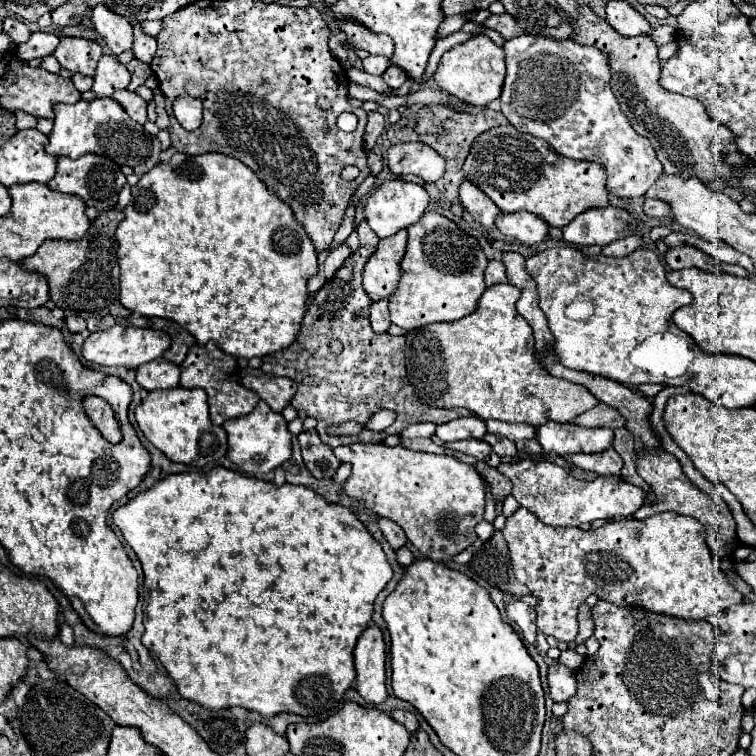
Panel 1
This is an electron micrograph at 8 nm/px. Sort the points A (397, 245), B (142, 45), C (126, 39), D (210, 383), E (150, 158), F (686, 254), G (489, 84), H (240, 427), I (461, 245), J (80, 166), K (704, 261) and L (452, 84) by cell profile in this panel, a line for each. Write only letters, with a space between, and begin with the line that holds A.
A
B
C
D
E
F K
G L
H
I
J

